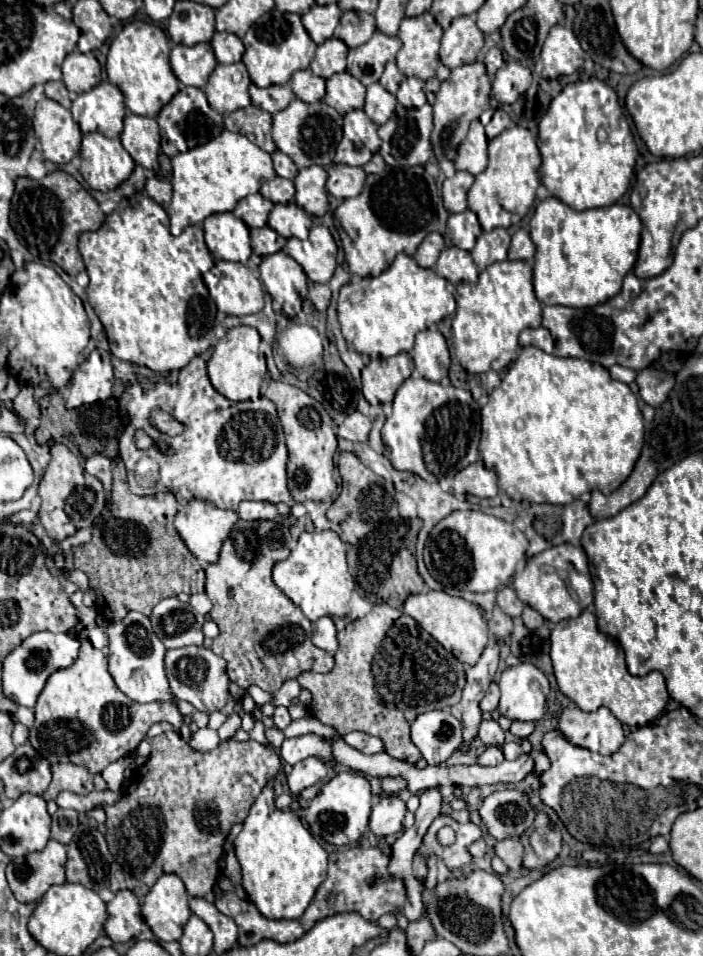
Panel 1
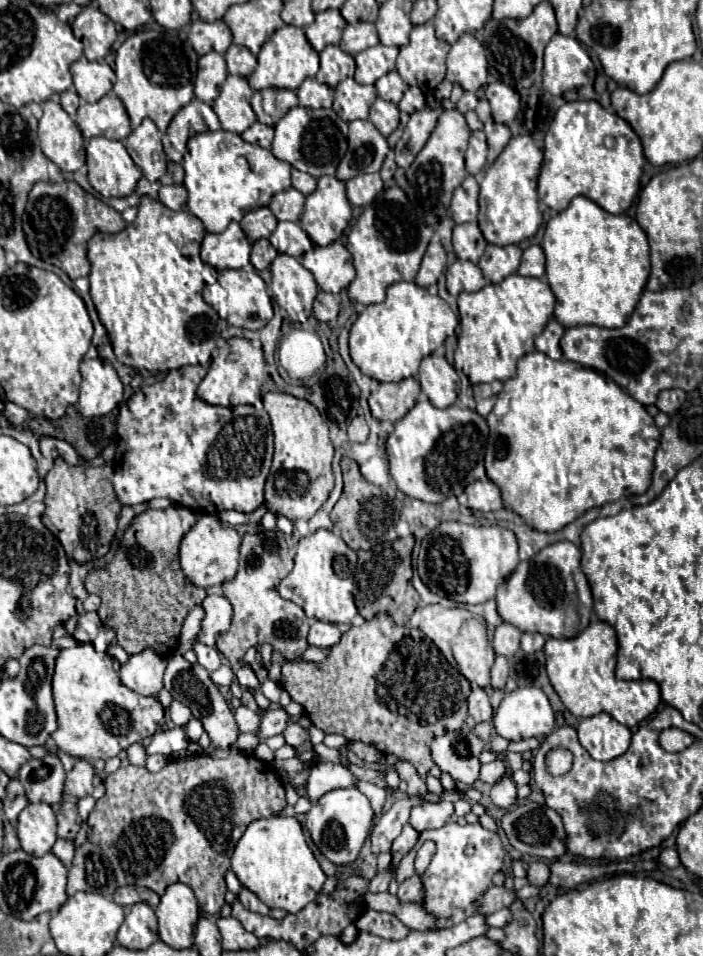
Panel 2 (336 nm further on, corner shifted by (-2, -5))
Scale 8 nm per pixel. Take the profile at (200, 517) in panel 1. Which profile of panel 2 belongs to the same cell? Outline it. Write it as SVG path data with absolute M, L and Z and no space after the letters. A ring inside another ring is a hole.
M209 514L201 516L181 542L183 574L199 588L209 588L233 580L239 564L239 546L241 546L241 538L233 528L223 526L217 516L209 516Z

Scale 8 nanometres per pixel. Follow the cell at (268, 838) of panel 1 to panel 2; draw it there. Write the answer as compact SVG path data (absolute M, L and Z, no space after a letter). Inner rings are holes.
M271 816L251 822L235 846L231 870L237 874L239 882L257 894L269 908L283 908L287 912L299 912L313 902L327 880L305 842L301 824L287 816Z

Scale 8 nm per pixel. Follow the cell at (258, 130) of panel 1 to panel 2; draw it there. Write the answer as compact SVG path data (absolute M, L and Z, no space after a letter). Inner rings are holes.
M255 122L251 128L247 128L241 138L249 144L257 144L257 146L263 146L263 148L271 148L271 142L273 142L273 128L271 126L265 126L261 122Z

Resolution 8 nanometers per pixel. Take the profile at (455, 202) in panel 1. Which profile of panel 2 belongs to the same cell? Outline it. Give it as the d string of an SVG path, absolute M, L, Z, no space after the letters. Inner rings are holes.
M467 176L459 188L455 188L453 192L453 200L451 200L451 214L455 224L463 224L463 222L477 222L477 196L479 196L479 184L473 176Z

